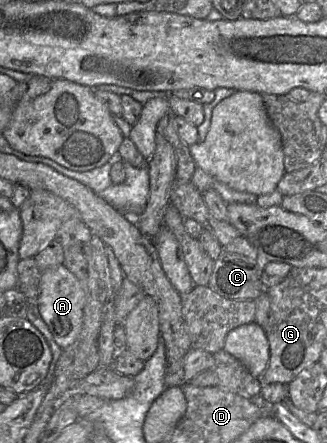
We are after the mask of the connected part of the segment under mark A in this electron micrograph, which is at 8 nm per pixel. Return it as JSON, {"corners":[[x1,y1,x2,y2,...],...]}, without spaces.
{"corners":[[64,264,43,270,37,296,39,312,62,349,71,346,80,334,86,298,85,288]]}

